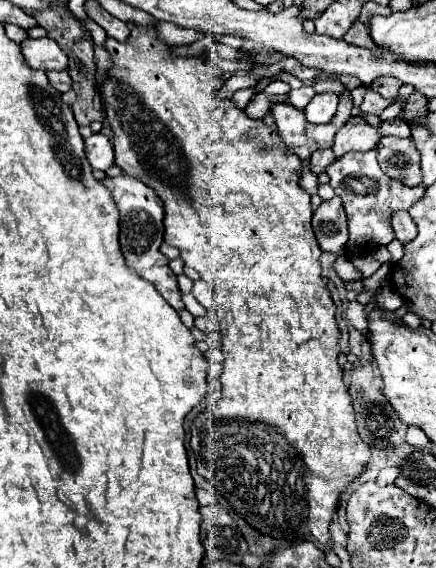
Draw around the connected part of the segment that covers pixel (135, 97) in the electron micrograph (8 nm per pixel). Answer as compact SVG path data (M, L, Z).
M128 22L130 36L124 42L118 42L114 38L108 38L104 48L112 56L112 68L108 70L110 82L116 82L116 92L110 92L110 108L104 108L106 120L112 128L112 144L114 144L114 160L122 168L124 174L130 174L150 188L154 188L164 204L164 242L170 246L176 246L180 250L180 258L186 266L200 272L200 278L212 286L212 300L214 297L214 312L206 312L206 332L219 331L222 334L222 354L224 354L224 370L220 374L222 384L222 398L212 410L212 414L202 414L200 422L204 422L204 430L200 434L192 434L190 446L194 450L196 462L198 462L198 474L204 476L228 502L230 506L242 516L250 526L254 526L262 534L270 534L276 538L296 540L296 538L310 538L318 544L326 546L330 542L328 526L332 522L336 504L342 496L342 492L360 476L364 470L368 458L370 458L370 446L360 440L356 434L354 424L354 408L352 398L348 394L346 384L342 382L342 368L338 364L338 336L340 330L336 326L336 306L330 298L330 292L326 288L326 282L322 280L322 266L318 262L322 250L314 238L314 232L310 228L312 208L310 208L310 196L298 186L302 162L292 154L282 138L278 136L278 130L274 126L266 126L262 120L254 120L244 114L242 108L238 108L232 98L220 96L220 88L224 84L222 70L216 68L208 56L220 44L220 40L214 40L210 48L202 56L176 56L172 52L172 46L158 38L156 26L138 26L134 22Z

